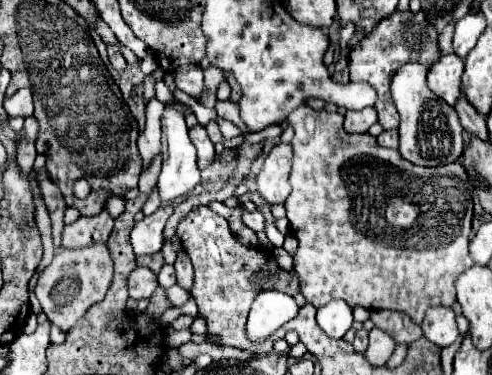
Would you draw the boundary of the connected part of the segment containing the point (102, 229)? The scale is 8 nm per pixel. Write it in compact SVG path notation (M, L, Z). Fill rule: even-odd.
M107 206L97 216L79 216L73 224L63 228L65 248L83 248L95 242L105 242L113 230L113 216Z

